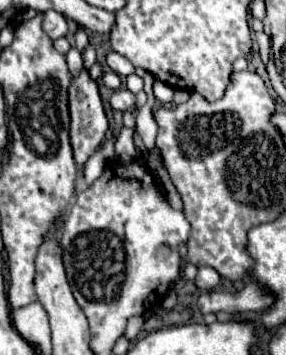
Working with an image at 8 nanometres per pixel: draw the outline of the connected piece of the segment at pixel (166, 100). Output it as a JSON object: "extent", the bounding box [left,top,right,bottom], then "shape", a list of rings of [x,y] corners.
{"extent":[153,80,175,104],"shape":[[[155,80],[155,82],[153,82],[153,94],[155,94],[155,98],[157,98],[159,102],[163,102],[163,104],[171,104],[175,92],[173,92],[171,86],[167,86],[167,84]]]}

